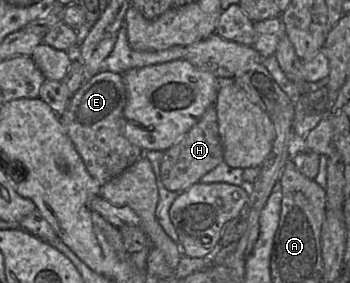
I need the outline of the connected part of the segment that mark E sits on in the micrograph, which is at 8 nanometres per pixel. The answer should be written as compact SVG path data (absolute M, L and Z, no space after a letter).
M100 71L87 77L72 96L65 112L59 116L87 171L101 186L123 173L145 151L131 143L123 133L126 102L123 76L111 71Z

